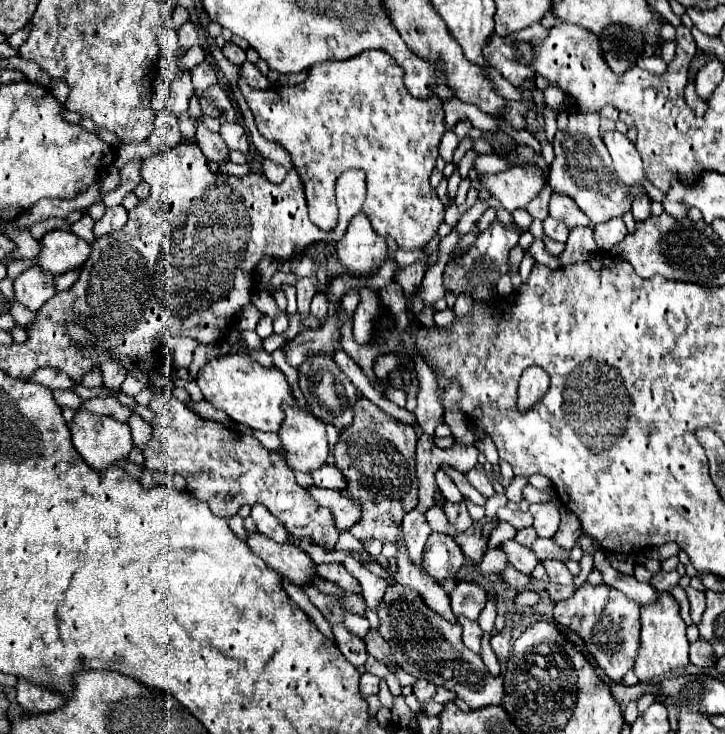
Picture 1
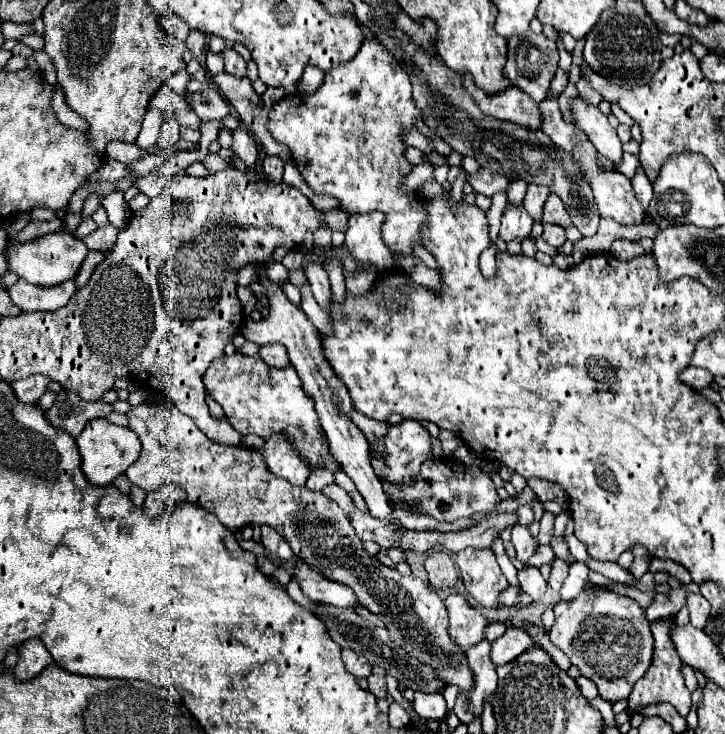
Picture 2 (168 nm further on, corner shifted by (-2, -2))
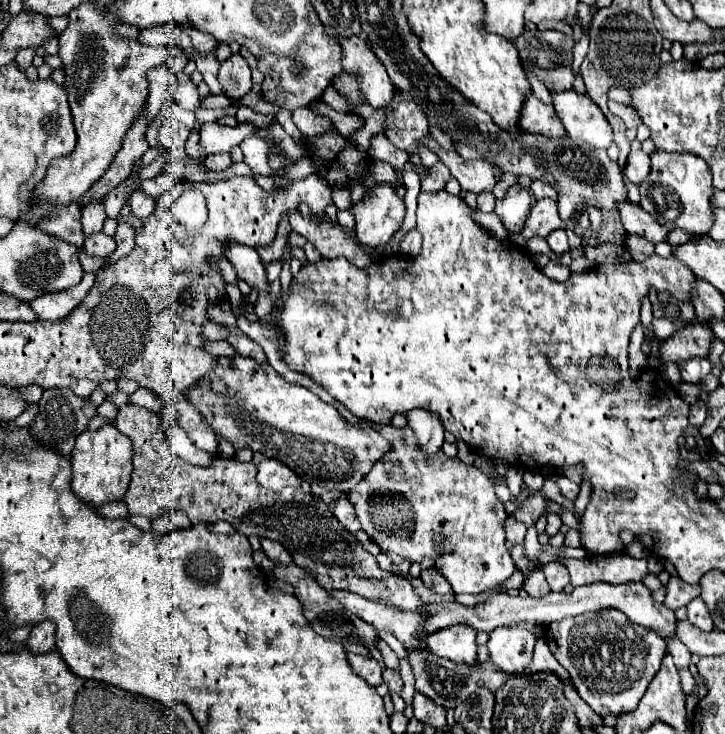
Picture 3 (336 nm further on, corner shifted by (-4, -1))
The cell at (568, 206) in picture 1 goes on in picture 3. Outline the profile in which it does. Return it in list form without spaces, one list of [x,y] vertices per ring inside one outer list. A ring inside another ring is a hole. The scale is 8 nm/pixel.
[[[552,199],[536,201],[536,205],[530,211],[530,217],[526,221],[522,235],[526,239],[530,239],[532,235],[548,237],[548,233],[552,233],[554,229],[564,229],[564,223],[558,215],[558,203]]]

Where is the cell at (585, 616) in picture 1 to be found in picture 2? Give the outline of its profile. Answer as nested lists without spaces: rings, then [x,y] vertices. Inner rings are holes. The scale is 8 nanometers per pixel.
[[[602,590],[594,592],[594,596],[582,592],[570,602],[560,600],[554,606],[554,614],[556,624],[548,632],[552,644],[570,658],[572,666],[576,666],[582,676],[596,684],[602,700],[614,704],[628,698],[634,684],[652,664],[654,638],[642,606],[628,596]]]

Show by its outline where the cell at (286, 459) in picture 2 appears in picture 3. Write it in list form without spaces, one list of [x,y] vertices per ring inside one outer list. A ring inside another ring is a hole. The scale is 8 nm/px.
[[[256,453],[254,455],[254,465],[258,469],[258,483],[270,491],[280,493],[286,485],[290,487],[300,487],[302,481],[298,479],[298,475],[294,471],[290,471],[290,467],[286,467],[284,463],[280,463],[278,459],[268,459],[266,455]]]

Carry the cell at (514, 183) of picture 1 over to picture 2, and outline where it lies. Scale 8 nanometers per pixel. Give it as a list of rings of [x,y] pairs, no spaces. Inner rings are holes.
[[[480,168],[476,174],[468,176],[468,184],[474,188],[474,192],[484,196],[494,196],[498,190],[506,190],[508,182],[510,180],[506,176],[498,172],[490,172],[486,168]]]

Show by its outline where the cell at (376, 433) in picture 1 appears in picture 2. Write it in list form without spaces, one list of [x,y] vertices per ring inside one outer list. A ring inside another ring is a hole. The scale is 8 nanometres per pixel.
[[[402,420],[390,426],[386,436],[386,466],[382,464],[382,476],[392,484],[408,484],[410,476],[418,472],[424,460],[430,458],[432,442],[428,430],[418,420]]]

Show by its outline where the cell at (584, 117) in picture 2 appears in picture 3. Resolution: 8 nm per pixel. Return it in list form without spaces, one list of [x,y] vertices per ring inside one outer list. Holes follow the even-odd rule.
[[[570,89],[552,95],[552,99],[556,115],[572,141],[584,141],[594,149],[608,149],[612,145],[612,127],[586,93],[580,95]]]

